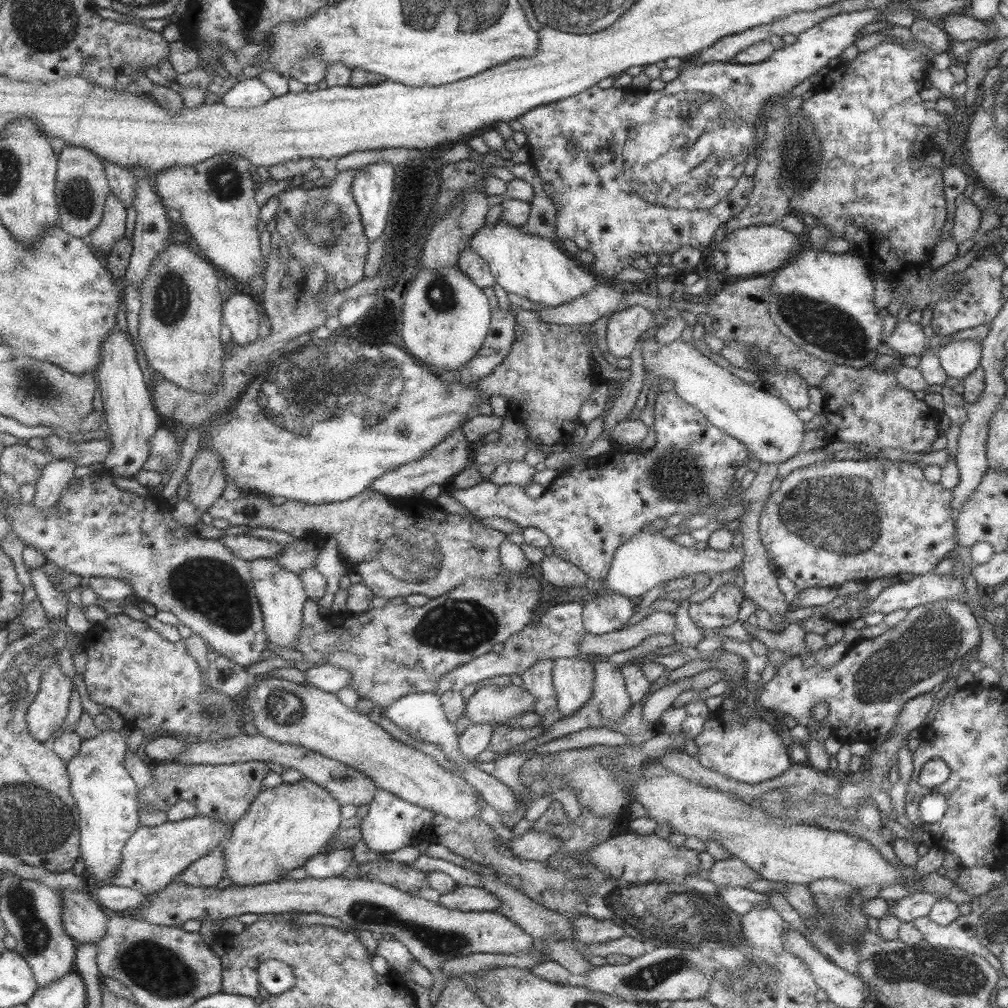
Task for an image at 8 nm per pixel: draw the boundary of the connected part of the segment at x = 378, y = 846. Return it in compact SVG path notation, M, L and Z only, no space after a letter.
M379 790L368 805L367 814L359 826L360 840L369 850L379 854L393 853L424 839L434 815L431 810L401 800L386 790Z

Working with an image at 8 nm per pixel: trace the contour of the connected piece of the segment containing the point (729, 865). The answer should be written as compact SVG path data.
M733 855L725 860L714 862L706 876L706 880L711 881L717 887L738 886L739 888L759 878L760 876L755 874L749 866L745 866Z

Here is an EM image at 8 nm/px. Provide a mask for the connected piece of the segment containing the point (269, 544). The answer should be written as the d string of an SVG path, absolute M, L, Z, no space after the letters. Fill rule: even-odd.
M227 535L218 538L230 551L243 560L250 561L256 558L274 558L282 552L283 544L272 540L243 535Z

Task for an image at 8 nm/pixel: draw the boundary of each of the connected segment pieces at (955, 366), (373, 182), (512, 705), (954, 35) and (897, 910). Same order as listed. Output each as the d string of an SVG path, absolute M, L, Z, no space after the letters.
M962 339L938 347L935 352L943 371L950 378L961 381L979 367L981 343L973 339Z
M379 161L363 166L355 173L354 201L361 212L367 242L373 242L383 234L393 194L393 168L391 163Z
M509 683L501 687L499 685L485 685L478 688L475 692L465 700L464 714L472 724L491 723L493 725L503 724L509 718L522 715L534 709L534 695L530 694L525 687L519 688Z
M962 13L947 15L943 18L943 30L953 41L965 42L976 40L980 44L991 42L989 23L966 18Z
M915 891L910 896L899 898L897 904L888 908L888 914L897 918L901 923L912 922L917 918L928 917L931 906L939 900L948 900L948 896L937 893Z

